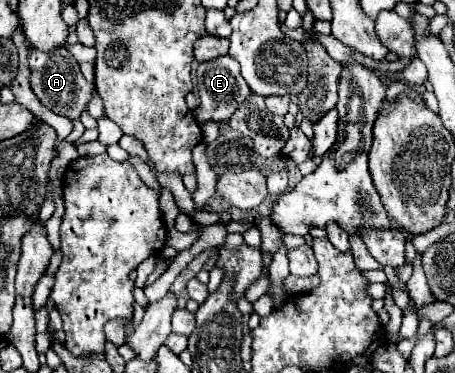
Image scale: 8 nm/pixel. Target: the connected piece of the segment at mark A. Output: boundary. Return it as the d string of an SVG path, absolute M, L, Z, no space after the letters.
M61 46L55 52L39 52L33 48L33 54L29 54L29 66L33 66L33 92L55 114L67 116L69 120L79 120L81 112L85 110L87 102L91 100L93 86L83 78L77 60Z

